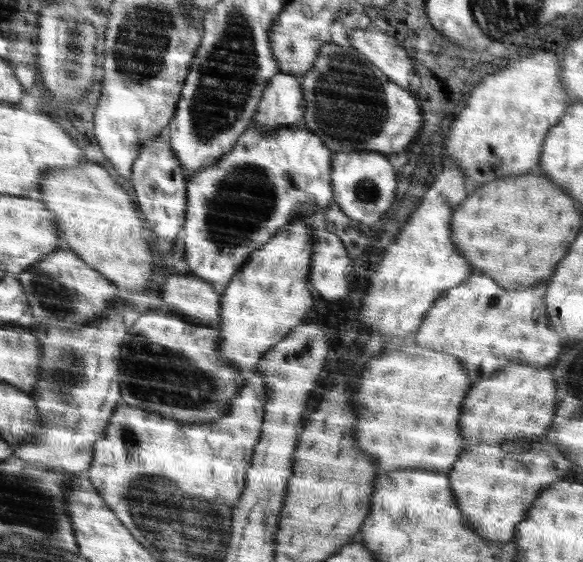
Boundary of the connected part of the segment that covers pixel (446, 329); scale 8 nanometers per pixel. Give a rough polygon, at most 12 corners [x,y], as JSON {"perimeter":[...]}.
{"perimeter":[[475,271],[425,314],[415,344],[473,384],[563,346],[549,281],[505,290]]}

